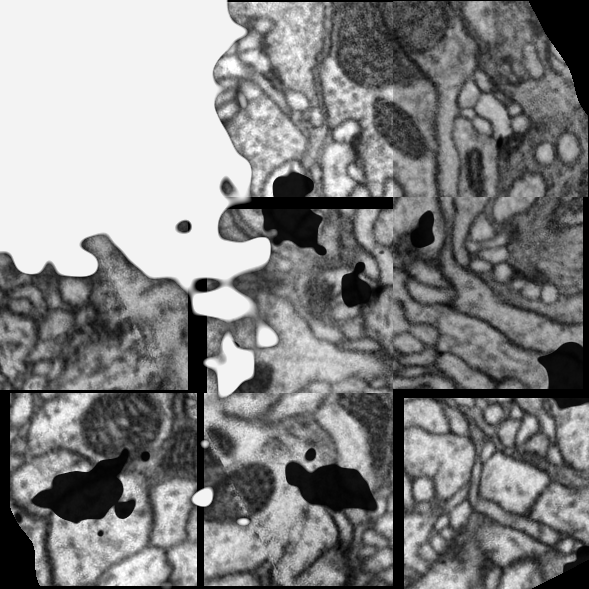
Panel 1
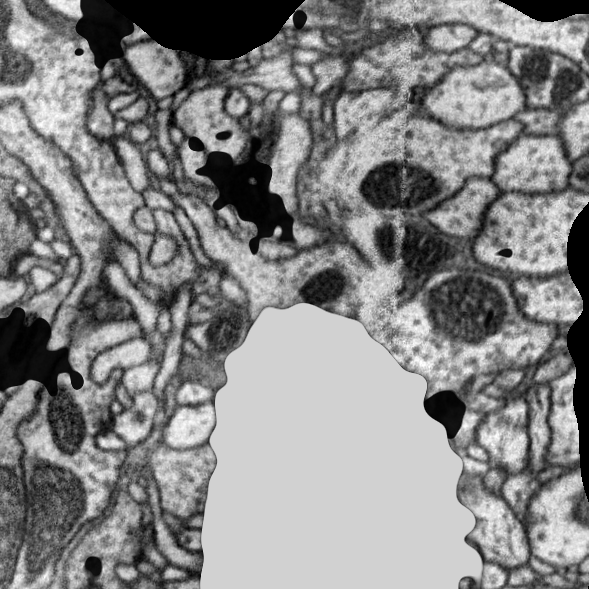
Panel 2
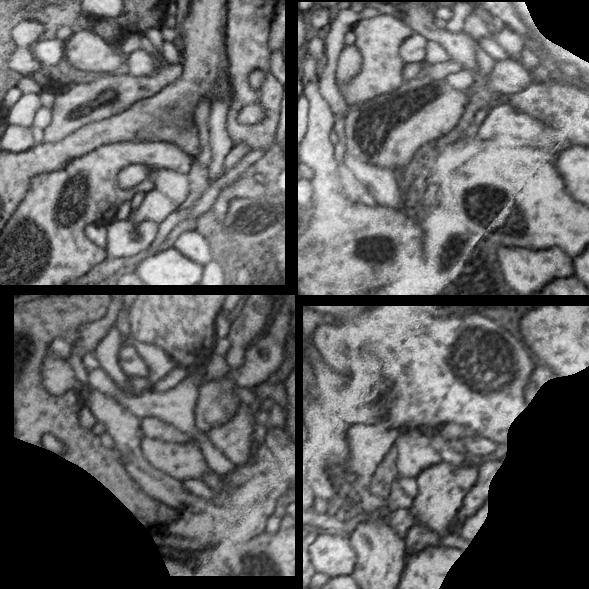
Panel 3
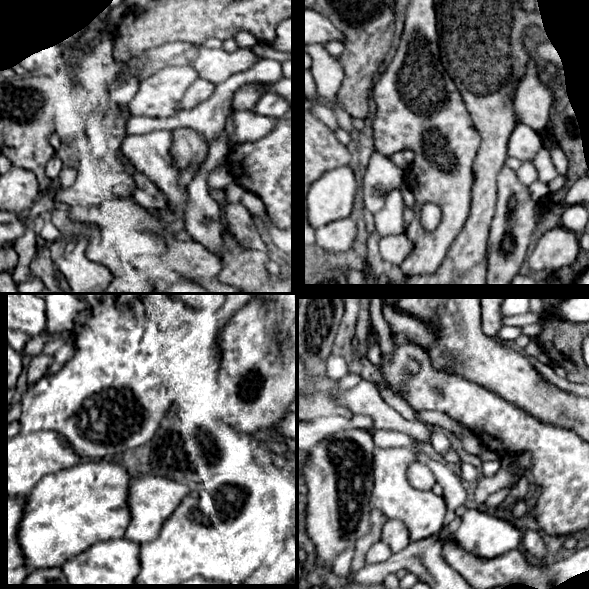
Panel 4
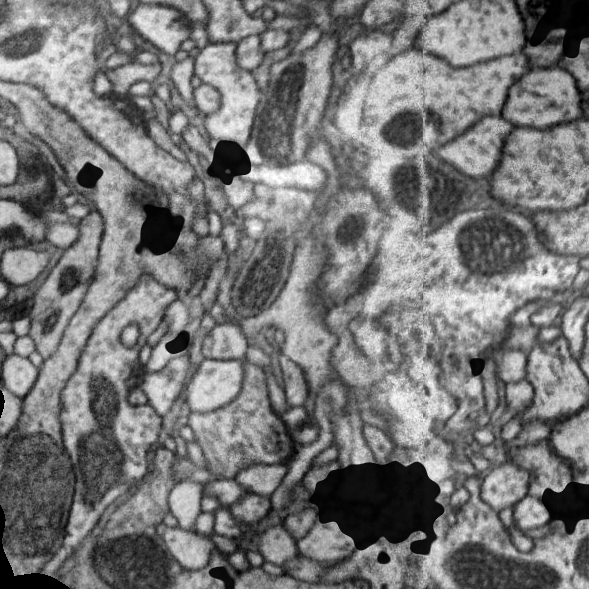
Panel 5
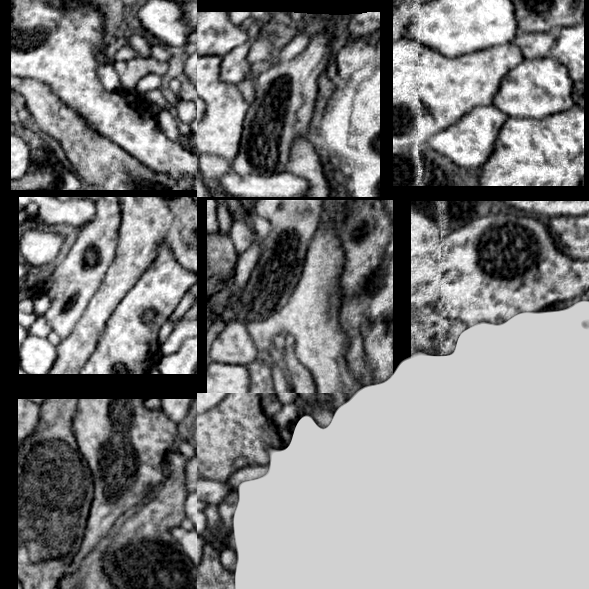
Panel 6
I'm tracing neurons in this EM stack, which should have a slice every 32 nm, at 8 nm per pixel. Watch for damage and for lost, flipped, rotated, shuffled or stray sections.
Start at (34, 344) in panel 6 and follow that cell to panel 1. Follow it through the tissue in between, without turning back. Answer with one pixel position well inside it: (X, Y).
(468, 93)

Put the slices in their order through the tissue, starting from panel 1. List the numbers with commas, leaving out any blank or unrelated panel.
1, 2, 3, 4, 5, 6

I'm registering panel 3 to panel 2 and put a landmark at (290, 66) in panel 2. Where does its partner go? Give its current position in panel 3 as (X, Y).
(479, 51)

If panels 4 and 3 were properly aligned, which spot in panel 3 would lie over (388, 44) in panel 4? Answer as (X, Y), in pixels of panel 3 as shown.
(29, 300)

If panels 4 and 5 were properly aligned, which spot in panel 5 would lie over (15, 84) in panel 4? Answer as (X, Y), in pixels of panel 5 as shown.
(471, 588)

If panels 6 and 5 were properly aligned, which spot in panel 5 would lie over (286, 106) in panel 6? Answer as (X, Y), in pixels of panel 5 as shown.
(299, 94)

